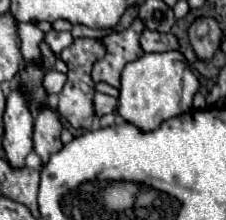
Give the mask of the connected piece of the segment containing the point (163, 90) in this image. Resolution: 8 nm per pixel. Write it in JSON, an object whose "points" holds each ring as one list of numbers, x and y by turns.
{"points":[[181,51,145,53,143,57,125,65,121,73,121,97,117,113,143,131,157,129,163,121,187,113,193,107,193,97,199,89,199,79,193,75]]}

